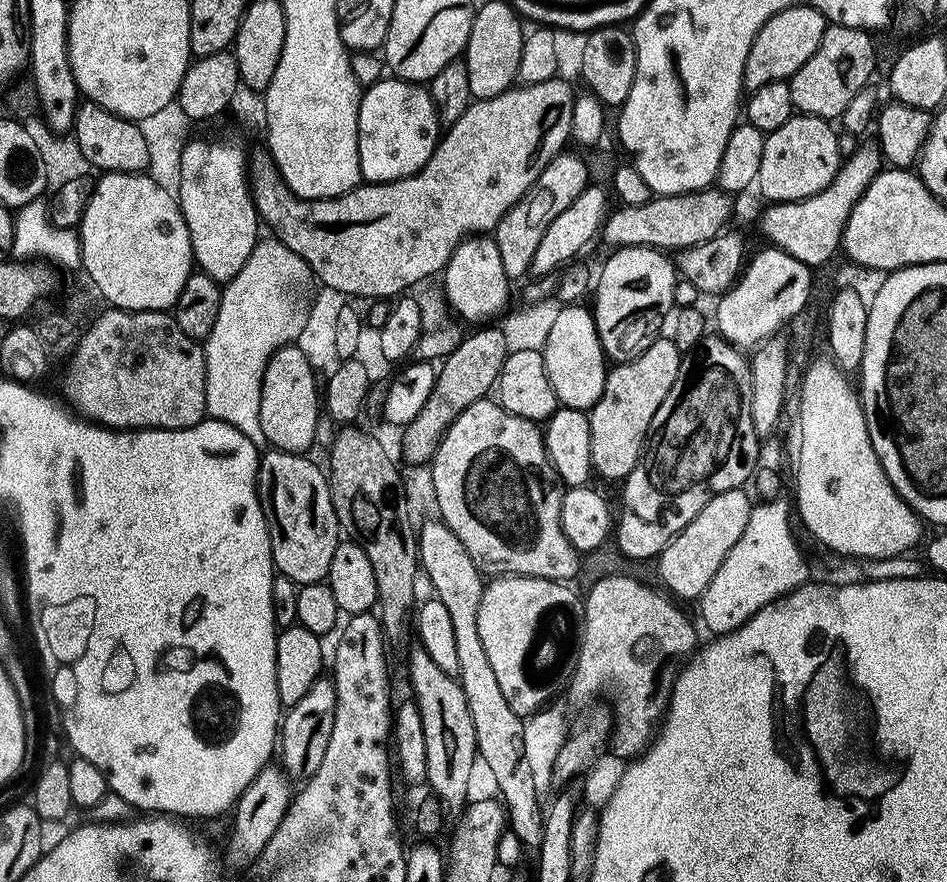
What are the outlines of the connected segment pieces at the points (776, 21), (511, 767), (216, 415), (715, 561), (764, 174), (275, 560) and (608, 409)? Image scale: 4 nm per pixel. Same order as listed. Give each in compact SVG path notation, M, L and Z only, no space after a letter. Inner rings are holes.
M803 2L774 14L762 26L762 30L758 30L754 46L750 46L744 67L745 89L766 86L766 82L791 80L796 71L814 55L814 50L818 50L818 42L822 42L822 34L828 25L828 20L821 12Z
M433 518L418 528L419 567L432 583L435 599L446 606L453 623L455 645L458 652L458 681L465 692L473 716L477 734L476 750L479 759L492 771L500 787L499 799L506 805L507 817L514 820L528 820L538 795L534 788L533 775L527 768L523 728L525 721L506 702L498 678L490 667L490 658L482 650L482 638L478 638L478 606L482 600L485 577L481 569L466 554L466 546L450 531L443 520ZM481 576L481 577L480 577Z
M275 238L264 239L257 239L250 258L246 258L246 266L242 266L236 277L223 285L218 306L218 322L214 322L214 330L210 330L203 345L206 358L207 415L213 420L221 420L242 430L242 434L246 434L246 438L254 442L257 450L269 447L266 434L262 434L262 422L258 419L264 371L274 352L298 340L306 324L310 305L309 297L303 296L304 287L314 280L308 263L298 254L294 254L294 250L290 250Z
M743 487L731 488L710 498L710 502L706 502L706 506L702 506L688 525L660 551L660 580L673 597L696 602L704 595L706 586L710 586L714 574L718 574L718 566L726 562L726 554L734 550L734 542L742 538L742 530L746 530L746 522L750 522L754 500L744 491Z
M793 114L790 122L767 133L762 146L762 166L758 166L756 184L768 202L805 200L832 181L842 157L836 141L838 132L827 120L817 116Z
M268 450L261 455L260 468L256 471L256 491L268 520L272 563L279 575L281 572L286 579L293 580L296 586L321 583L330 570L330 558L334 558L334 550L342 543L342 529L334 514L325 469L321 465L319 468L308 458L298 452Z
M657 338L634 359L608 368L602 398L588 412L592 471L597 477L623 482L632 473L646 447L654 414L678 378L681 359L682 353L670 338Z

